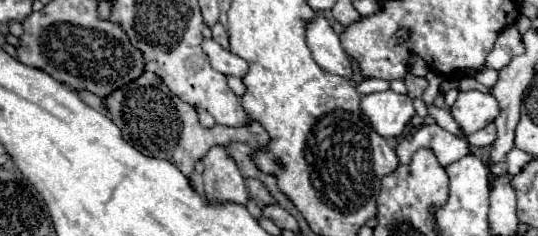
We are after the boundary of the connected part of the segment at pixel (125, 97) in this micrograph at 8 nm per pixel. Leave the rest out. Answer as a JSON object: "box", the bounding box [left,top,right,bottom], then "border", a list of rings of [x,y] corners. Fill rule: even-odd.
{"box":[103,71,269,179],"border":[[[147,71],[133,83],[127,83],[125,87],[107,95],[103,103],[107,107],[109,117],[121,129],[121,135],[127,143],[137,147],[137,151],[141,151],[143,155],[171,161],[189,179],[195,169],[195,163],[209,151],[209,147],[217,143],[225,145],[229,141],[243,141],[249,143],[251,149],[255,149],[263,143],[267,145],[269,141],[265,129],[257,121],[251,121],[245,127],[201,127],[197,121],[197,111],[189,103],[173,95],[155,73]]]}

